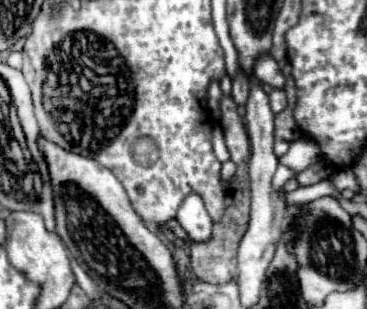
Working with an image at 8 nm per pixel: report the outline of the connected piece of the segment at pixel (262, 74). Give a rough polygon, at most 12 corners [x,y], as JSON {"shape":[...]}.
{"shape":[[269,53],[255,61],[253,75],[271,87],[283,87],[277,61]]}

